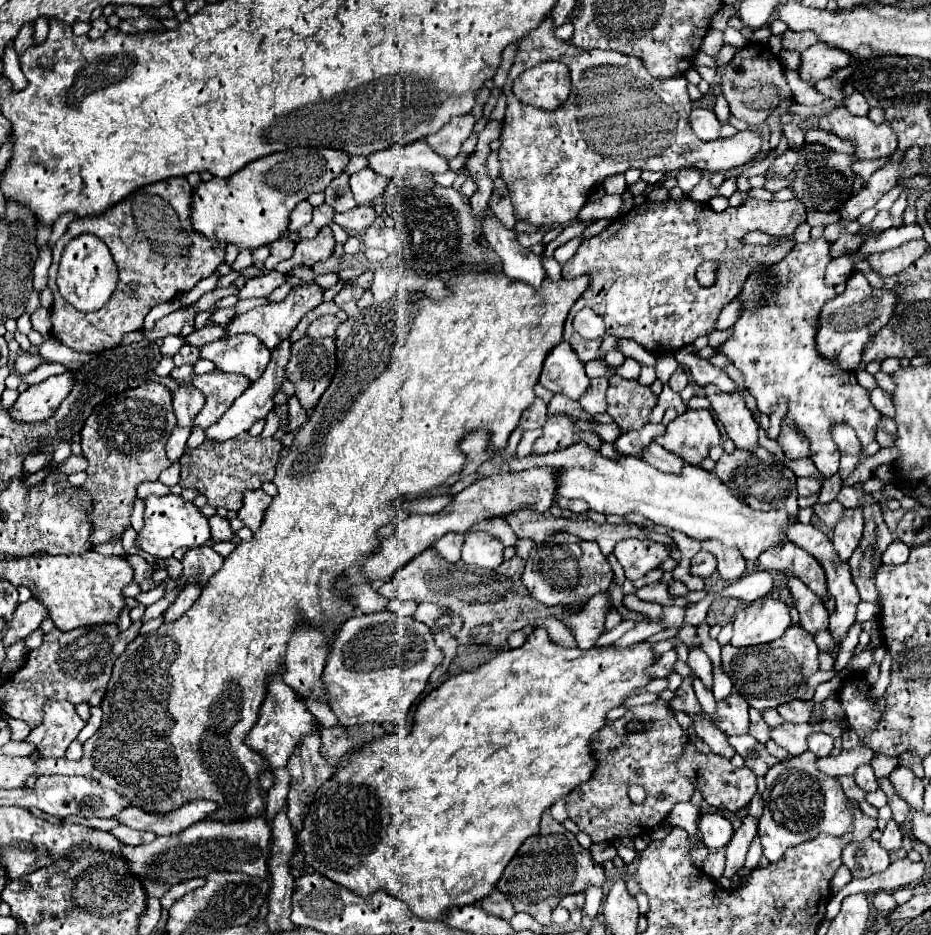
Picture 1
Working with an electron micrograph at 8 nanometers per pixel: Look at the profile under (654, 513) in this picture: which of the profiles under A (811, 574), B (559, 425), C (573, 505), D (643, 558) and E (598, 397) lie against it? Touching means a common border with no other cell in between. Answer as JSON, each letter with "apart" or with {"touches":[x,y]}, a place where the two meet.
{"A":{"touches":[772,546]},"B":{"touches":[567,446]},"C":{"touches":[576,498]},"D":"apart","E":"apart"}

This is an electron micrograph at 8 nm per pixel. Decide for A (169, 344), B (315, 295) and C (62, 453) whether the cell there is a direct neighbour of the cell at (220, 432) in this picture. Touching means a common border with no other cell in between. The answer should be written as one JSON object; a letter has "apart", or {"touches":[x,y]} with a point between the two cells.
{"A":"apart","B":{"touches":[280,343]},"C":"apart"}

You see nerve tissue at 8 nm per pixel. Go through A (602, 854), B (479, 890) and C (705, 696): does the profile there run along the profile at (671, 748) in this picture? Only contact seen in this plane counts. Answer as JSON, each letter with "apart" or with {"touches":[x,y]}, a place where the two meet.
{"A":{"touches":[603,841]},"B":{"touches":[592,757]},"C":"apart"}

